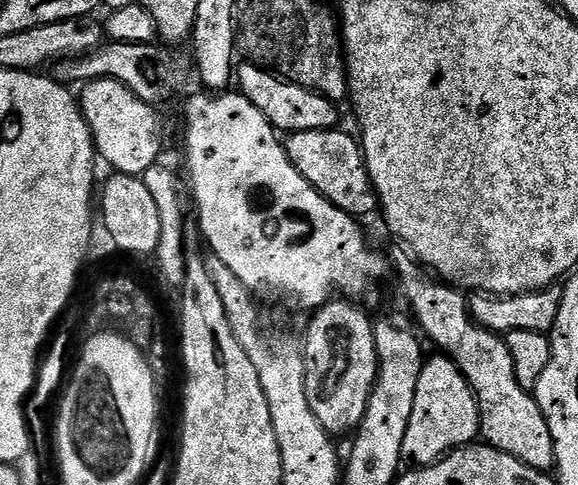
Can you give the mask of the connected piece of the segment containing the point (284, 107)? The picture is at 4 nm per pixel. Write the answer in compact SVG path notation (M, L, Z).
M247 61L241 62L238 67L238 83L239 79L239 90L268 118L277 132L330 131L339 124L336 123L340 119L339 113L336 112L339 111L337 104L310 89L299 87L296 83L280 78L263 66Z

